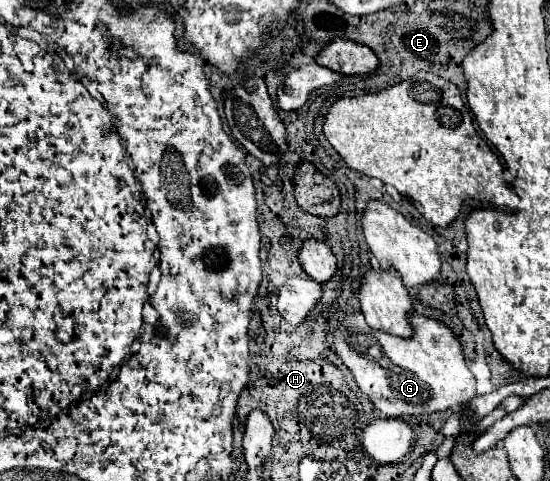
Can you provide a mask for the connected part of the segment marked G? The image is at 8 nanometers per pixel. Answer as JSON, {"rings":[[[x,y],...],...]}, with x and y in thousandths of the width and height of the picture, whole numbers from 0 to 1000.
{"rings":[[[645,649],[638,657],[627,657],[624,674],[605,690],[609,699],[609,732],[616,744],[627,753],[627,761],[642,773],[649,802],[660,811],[660,819],[671,823],[671,832],[682,840],[685,852],[704,861],[707,869],[725,869],[725,865],[765,865],[765,861],[787,861],[802,852],[831,852],[853,840],[864,823],[864,782],[853,769],[853,757],[842,740],[842,719],[824,694],[824,686],[798,669],[784,665],[762,653],[751,653],[751,682],[758,682],[758,699],[751,707],[729,707],[725,699],[707,699],[700,690],[678,690],[660,653]]]}

